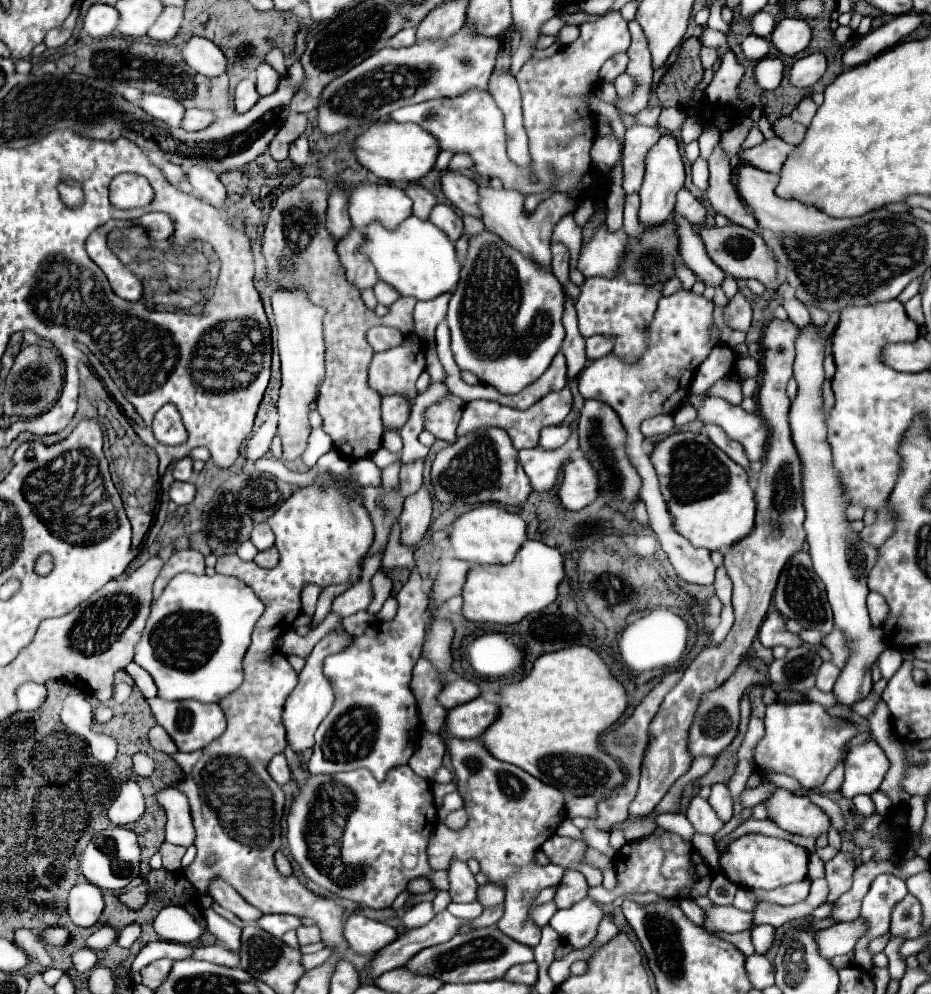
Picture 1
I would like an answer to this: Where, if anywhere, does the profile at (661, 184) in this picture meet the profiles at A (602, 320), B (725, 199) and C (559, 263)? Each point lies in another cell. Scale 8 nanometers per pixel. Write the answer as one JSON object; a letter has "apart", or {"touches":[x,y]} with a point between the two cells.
{"A":{"touches":[658,224]},"B":"apart","C":"apart"}

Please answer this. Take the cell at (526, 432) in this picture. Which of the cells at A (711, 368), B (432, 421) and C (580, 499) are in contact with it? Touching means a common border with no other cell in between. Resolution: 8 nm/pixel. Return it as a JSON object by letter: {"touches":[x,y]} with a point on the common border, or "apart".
{"A":"apart","B":{"touches":[460,420]},"C":"apart"}

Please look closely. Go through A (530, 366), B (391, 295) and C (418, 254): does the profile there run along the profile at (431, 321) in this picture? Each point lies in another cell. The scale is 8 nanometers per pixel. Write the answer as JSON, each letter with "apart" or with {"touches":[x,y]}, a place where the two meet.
{"A":{"touches":[447,305]},"B":"apart","C":{"touches":[435,297]}}

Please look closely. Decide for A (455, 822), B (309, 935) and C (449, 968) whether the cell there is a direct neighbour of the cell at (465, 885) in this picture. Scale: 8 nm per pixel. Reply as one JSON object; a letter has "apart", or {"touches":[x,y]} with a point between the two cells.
{"A":"apart","B":"apart","C":"apart"}

